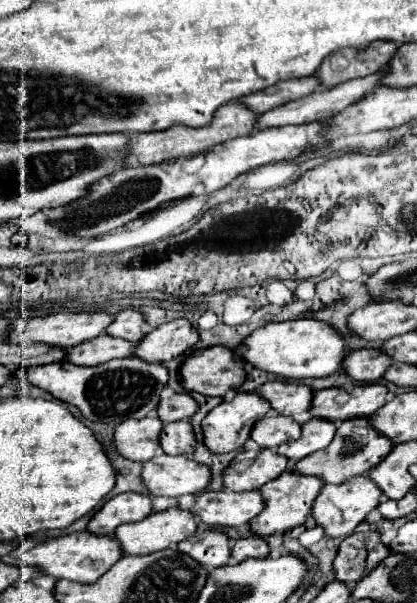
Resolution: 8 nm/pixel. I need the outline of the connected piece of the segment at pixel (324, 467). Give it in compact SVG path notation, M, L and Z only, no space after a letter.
M359 416L341 422L341 426L337 428L337 436L333 438L333 444L329 444L329 448L317 450L313 452L313 456L299 460L295 466L291 466L291 470L303 472L305 476L321 476L327 484L341 484L353 476L369 474L377 464L381 464L381 460L387 458L391 450L393 450L393 442L381 436L381 432L377 432L367 418Z

